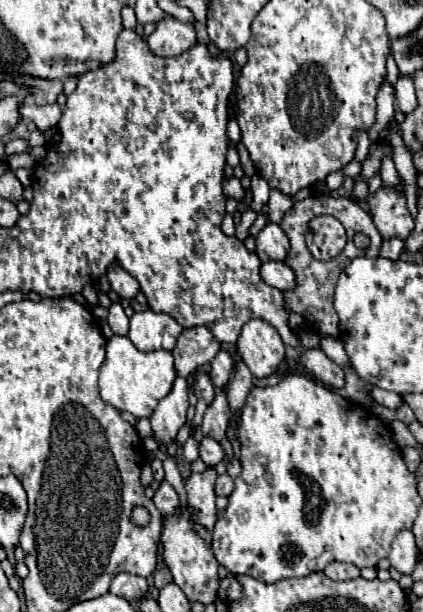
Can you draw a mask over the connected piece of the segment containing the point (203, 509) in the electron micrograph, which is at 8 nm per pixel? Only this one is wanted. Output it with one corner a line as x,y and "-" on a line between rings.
206,468
200,474
190,474
186,482
186,492
188,492
188,504
194,508
196,520
202,526
202,536
206,542
212,540
212,528
216,522
216,494
214,494
214,480
216,480
216,470

